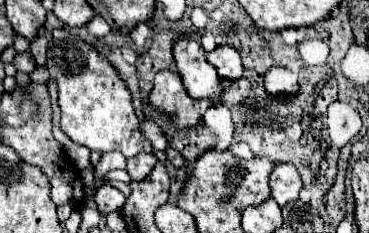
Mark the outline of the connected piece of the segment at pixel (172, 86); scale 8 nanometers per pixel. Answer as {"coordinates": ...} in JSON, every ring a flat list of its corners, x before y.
{"coordinates":[[160,70,154,80,154,88,150,92,150,104,156,106,160,112,172,116,174,124,180,128,194,126,202,120,210,100,194,100,182,86,182,80,172,70]]}

